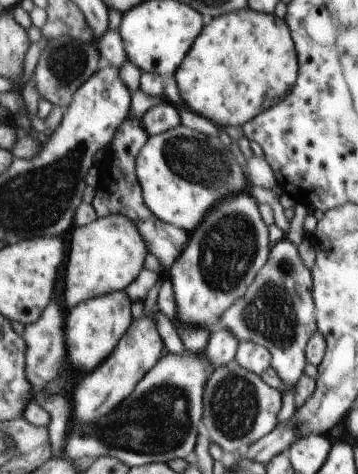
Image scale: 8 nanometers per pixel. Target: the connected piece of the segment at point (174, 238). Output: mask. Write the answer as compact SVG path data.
M127 118L124 120L114 133L114 138L107 149L108 158L112 164L110 176L100 178L95 186L95 197L91 204L98 217L127 216L137 226L149 252L161 262L166 270L170 270L187 245L190 233L183 228L156 218L143 199L143 192L135 171L135 160L142 147L147 144L149 137L149 134L144 130L141 119Z

